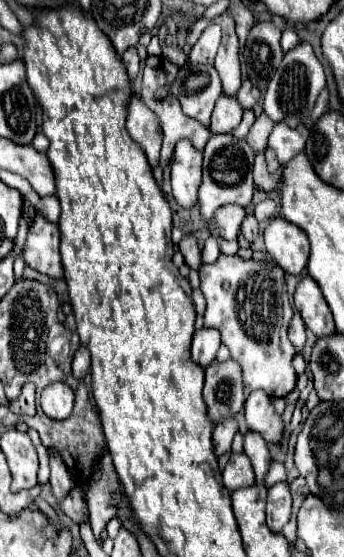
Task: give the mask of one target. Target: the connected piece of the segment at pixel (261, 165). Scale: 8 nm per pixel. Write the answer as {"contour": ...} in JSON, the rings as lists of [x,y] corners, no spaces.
{"contour":[[[256,153],[256,159],[254,159],[254,183],[262,191],[276,191],[278,179],[280,179],[280,173],[276,173],[276,175],[270,175],[268,173],[264,153]]]}

